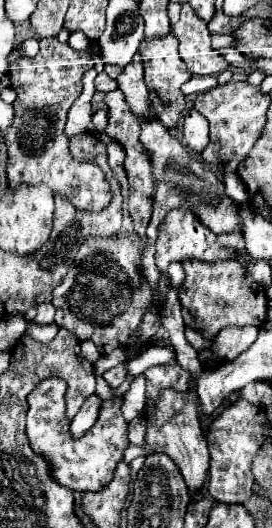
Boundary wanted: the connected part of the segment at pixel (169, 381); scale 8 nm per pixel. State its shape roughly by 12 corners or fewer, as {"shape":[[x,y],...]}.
{"shape":[[176,361],[144,371],[148,377],[146,397],[172,387],[190,389],[190,373]]}

